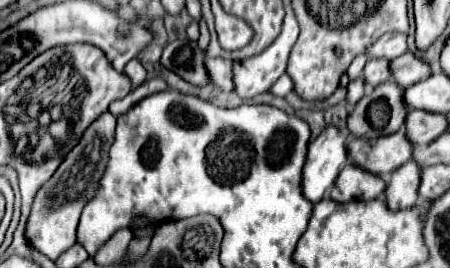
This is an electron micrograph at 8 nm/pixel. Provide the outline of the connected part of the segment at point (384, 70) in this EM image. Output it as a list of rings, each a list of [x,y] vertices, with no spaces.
[[[372,58],[366,68],[364,68],[365,90],[372,91],[378,84],[386,82],[390,78],[390,60],[382,58]]]

